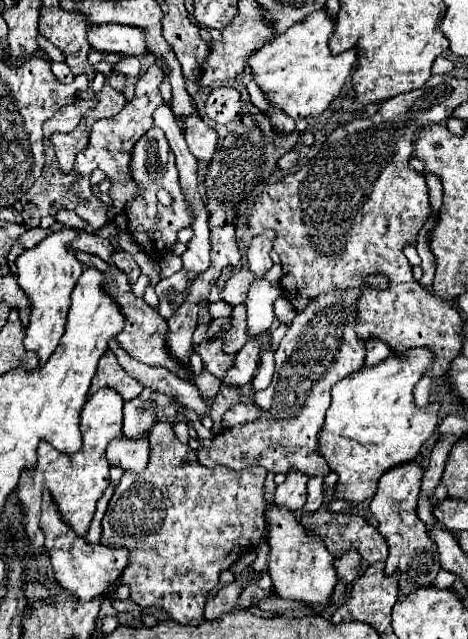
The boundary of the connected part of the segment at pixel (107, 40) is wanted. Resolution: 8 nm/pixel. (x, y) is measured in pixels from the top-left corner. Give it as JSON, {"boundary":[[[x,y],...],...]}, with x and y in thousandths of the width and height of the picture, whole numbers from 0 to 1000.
{"boundary":[[[209,39],[188,49],[188,64],[205,80],[265,83],[265,86],[312,86],[321,83],[312,70],[312,49],[282,39]]]}

